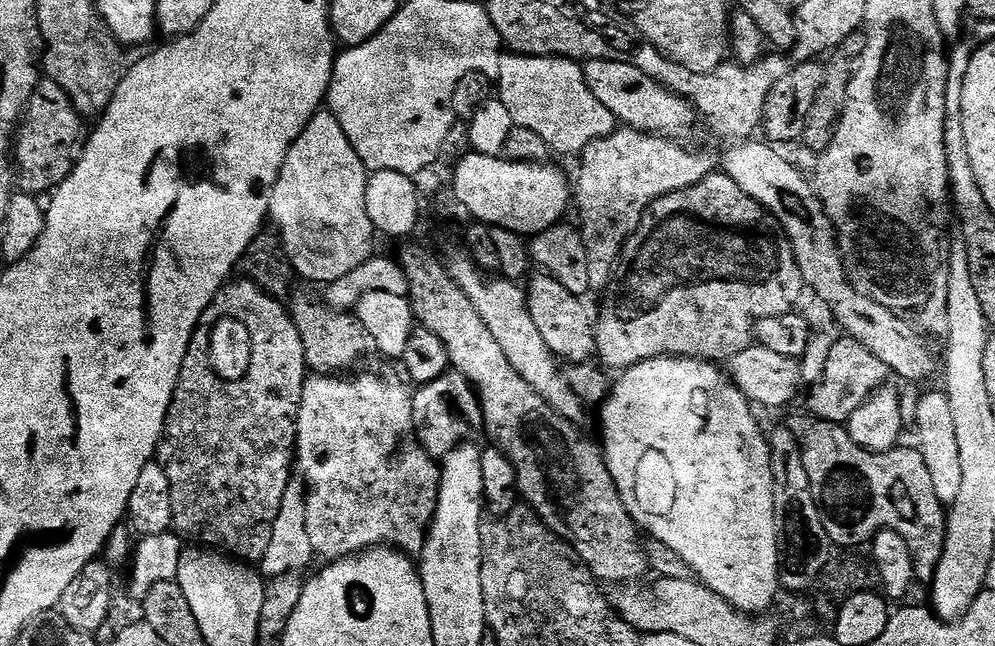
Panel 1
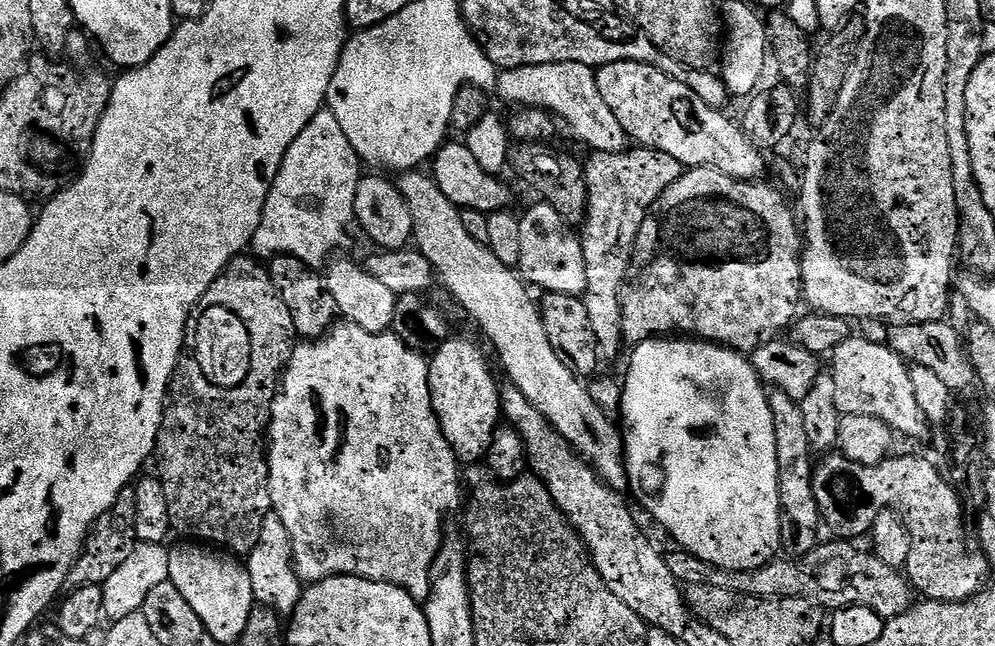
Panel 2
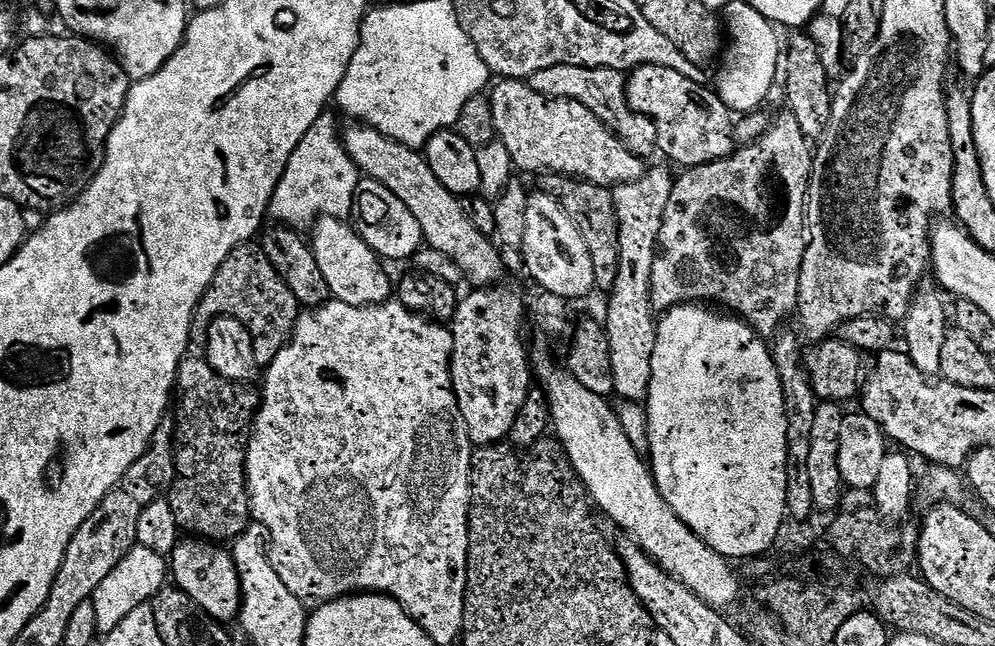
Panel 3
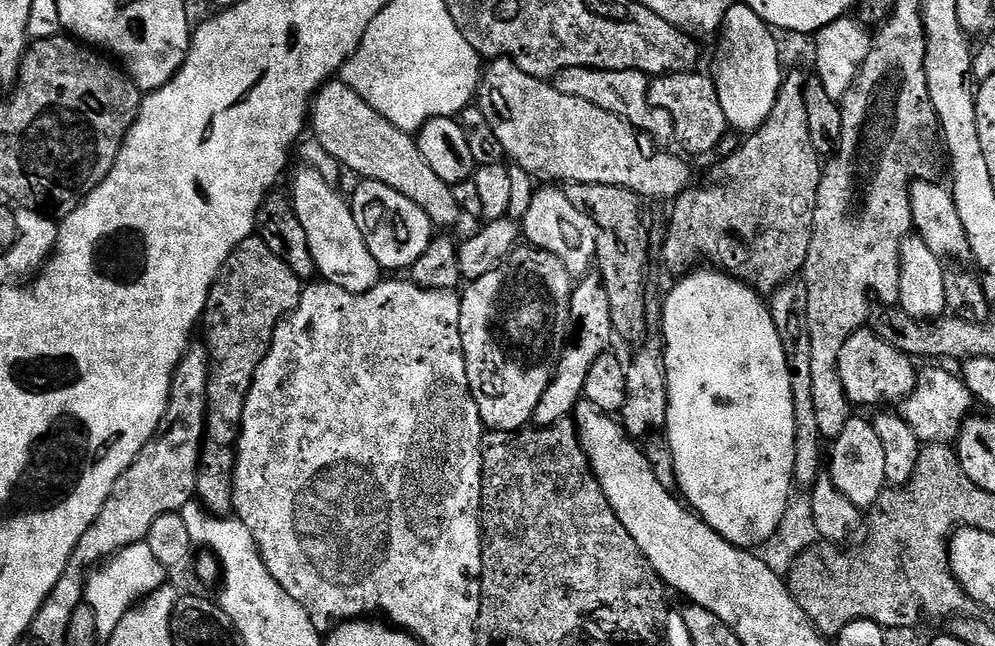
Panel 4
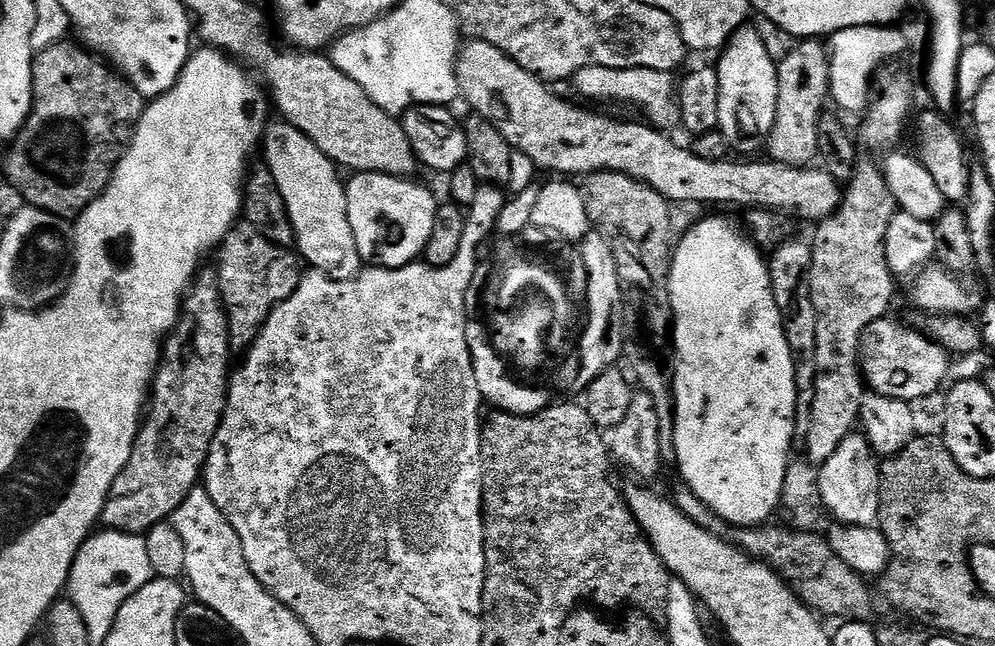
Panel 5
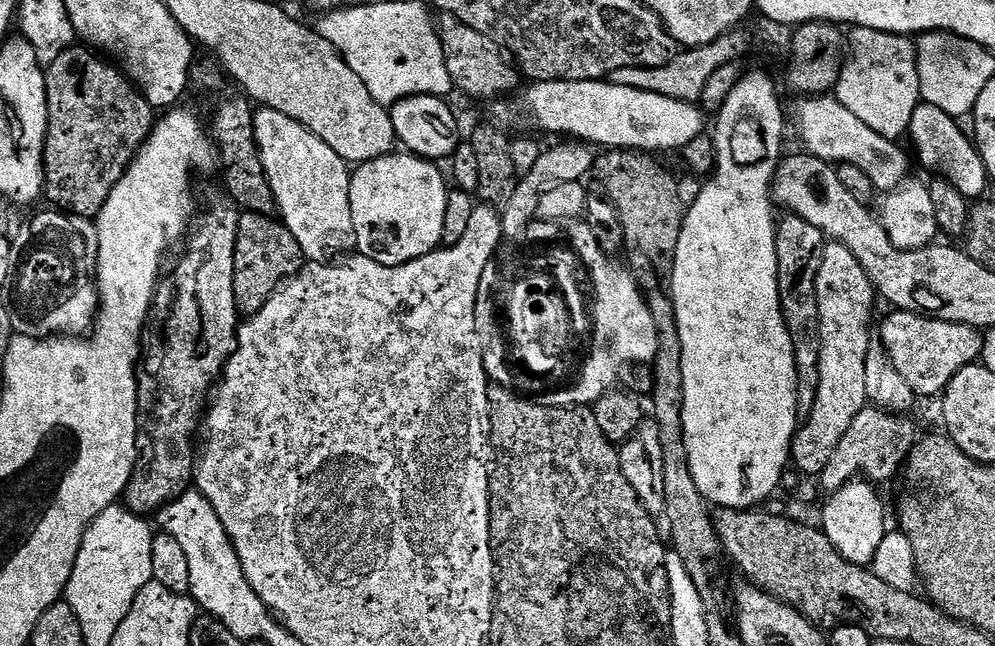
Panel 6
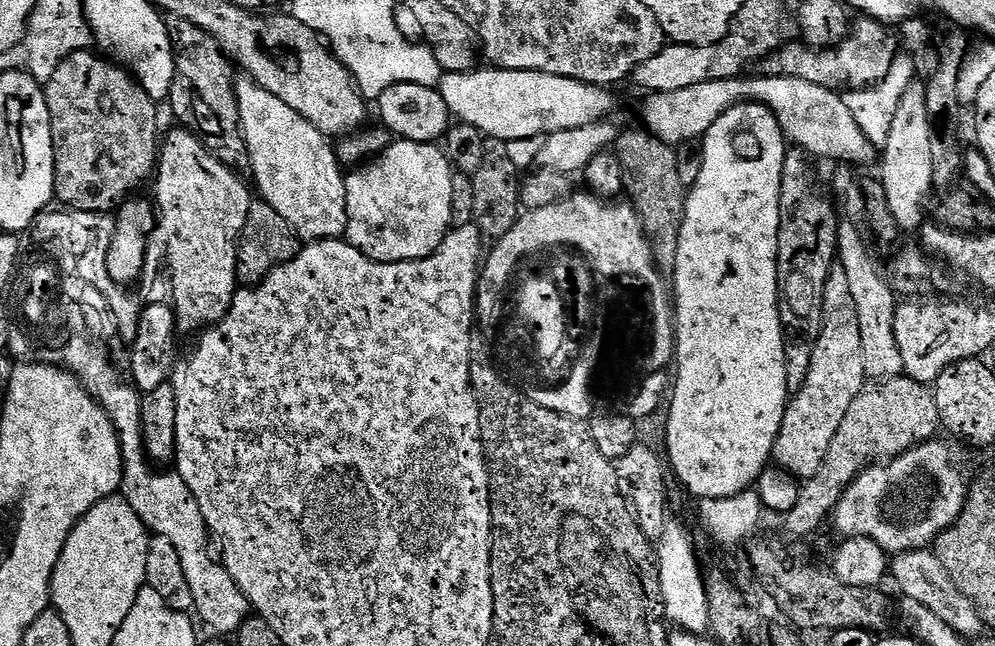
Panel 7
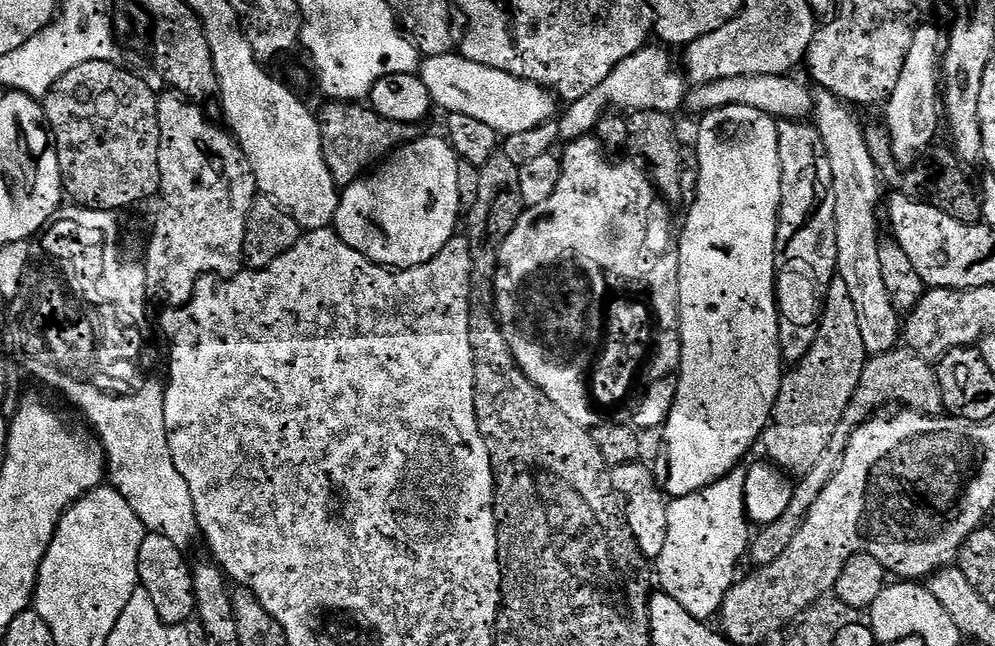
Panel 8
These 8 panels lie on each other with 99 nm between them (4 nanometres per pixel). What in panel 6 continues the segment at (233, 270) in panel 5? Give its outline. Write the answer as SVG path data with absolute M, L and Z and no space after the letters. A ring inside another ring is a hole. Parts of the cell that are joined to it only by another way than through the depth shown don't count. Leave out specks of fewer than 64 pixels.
M241 211L234 250L234 298L236 308L242 314L262 310L277 288L285 280L291 280L306 263L298 238L276 216L263 216Z

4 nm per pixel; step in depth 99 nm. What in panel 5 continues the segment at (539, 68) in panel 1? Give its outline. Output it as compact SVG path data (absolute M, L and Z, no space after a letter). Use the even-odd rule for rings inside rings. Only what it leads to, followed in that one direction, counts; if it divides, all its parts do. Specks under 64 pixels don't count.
M590 66L576 72L574 85L588 100L609 100L612 104L633 104L641 108L648 117L647 123L661 130L680 128L682 117L677 89L674 87L673 73L646 70L645 68L607 68Z

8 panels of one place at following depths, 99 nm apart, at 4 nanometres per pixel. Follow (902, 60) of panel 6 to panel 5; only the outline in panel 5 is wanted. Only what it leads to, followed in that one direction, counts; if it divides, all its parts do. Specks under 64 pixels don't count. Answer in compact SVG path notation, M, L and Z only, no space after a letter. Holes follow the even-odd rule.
M871 24L832 33L827 45L830 58L828 90L833 105L836 103L842 111L857 112L857 114L863 113L869 107L870 97L874 92L874 77L881 71L879 68L887 60L902 55L908 48L907 38L898 29L899 27L896 26ZM872 75L874 75L873 80Z

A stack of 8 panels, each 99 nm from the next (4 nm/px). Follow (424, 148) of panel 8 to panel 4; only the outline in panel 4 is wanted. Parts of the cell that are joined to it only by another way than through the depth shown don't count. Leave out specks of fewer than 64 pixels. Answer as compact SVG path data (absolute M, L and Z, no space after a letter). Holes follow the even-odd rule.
M360 180L357 188L350 195L354 222L358 222L358 230L362 232L362 238L374 254L374 258L380 264L381 269L404 268L411 269L412 263L422 258L422 250L434 238L434 225L406 194L398 194L398 190L390 190L390 186L382 186L382 182L373 180Z

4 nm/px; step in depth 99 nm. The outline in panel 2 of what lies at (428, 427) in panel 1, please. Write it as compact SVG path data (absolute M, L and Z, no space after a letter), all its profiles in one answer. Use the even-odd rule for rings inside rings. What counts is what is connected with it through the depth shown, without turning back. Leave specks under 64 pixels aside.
M449 337L429 361L428 381L435 414L457 460L469 464L485 459L502 420L503 401L483 348L468 338Z

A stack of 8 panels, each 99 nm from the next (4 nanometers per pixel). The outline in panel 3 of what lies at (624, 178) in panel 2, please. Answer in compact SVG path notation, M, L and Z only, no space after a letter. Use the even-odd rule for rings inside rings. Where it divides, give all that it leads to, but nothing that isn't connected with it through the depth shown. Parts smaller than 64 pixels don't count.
M649 167L641 180L618 184L612 188L614 210L616 211L616 245L618 246L618 266L616 280L610 289L612 301L608 304L608 317L603 317L604 332L610 342L610 366L614 374L613 393L621 400L647 401L648 387L650 386L650 362L654 354L656 341L657 317L652 307L650 294L650 274L654 270L654 262L660 242L662 218L666 214L666 202L670 202L670 190L674 183L673 173L664 168Z

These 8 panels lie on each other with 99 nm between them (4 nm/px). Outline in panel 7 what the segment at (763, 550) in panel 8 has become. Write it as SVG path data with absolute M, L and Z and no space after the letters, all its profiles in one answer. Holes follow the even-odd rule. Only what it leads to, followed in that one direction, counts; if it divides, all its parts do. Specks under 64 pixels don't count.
M905 375L895 376L889 380L866 382L858 398L850 402L850 410L846 410L846 418L842 418L842 426L838 426L838 434L834 434L834 442L830 442L830 450L826 450L826 458L822 466L818 466L818 474L803 481L798 494L798 502L794 502L794 510L783 513L784 528L789 532L787 535L792 538L800 538L796 536L808 536L811 532L818 531L823 526L824 519L827 516L829 519L830 513L835 509L844 491L851 486L852 479L863 468L873 462L883 461L885 458L901 456L902 453L916 447L917 444L924 444L925 441L933 439L939 433L936 431L941 431L941 428L936 397L929 385L920 384Z

